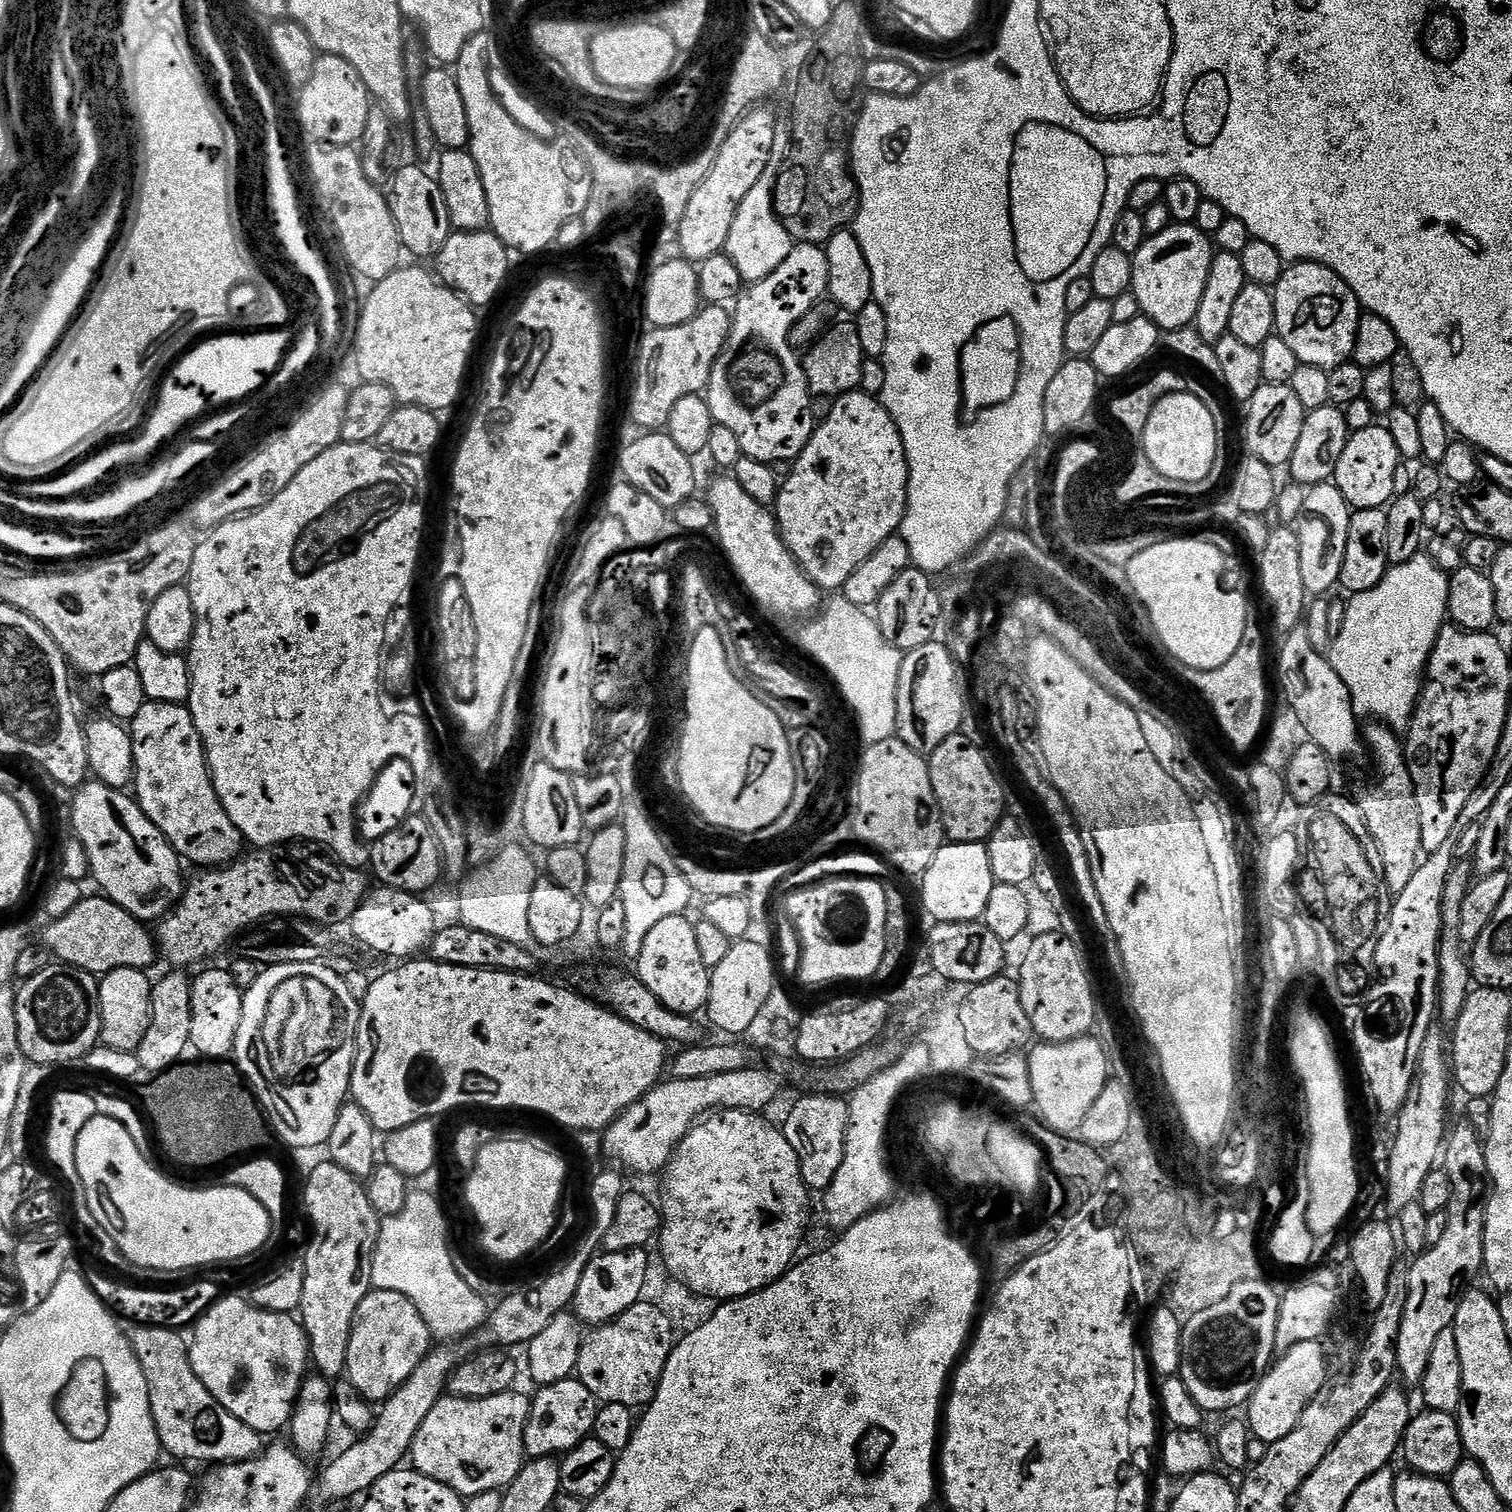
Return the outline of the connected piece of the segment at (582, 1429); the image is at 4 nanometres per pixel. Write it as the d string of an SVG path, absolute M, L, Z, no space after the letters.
M569 1378L562 1382L545 1384L540 1393L530 1400L530 1414L524 1431L524 1450L529 1457L563 1457L564 1453L574 1450L583 1440L592 1436L596 1421L598 1401L579 1378Z

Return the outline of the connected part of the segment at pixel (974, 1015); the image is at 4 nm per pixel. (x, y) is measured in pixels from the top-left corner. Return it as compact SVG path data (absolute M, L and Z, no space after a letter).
M1001 974L990 978L990 982L973 984L965 992L968 993L958 1005L958 1011L966 1043L970 1050L976 1052L977 1057L1010 1056L1029 1047L1028 1039L1034 1036L1032 1023L1022 1006L1019 983L1013 977L1011 980L1008 974Z

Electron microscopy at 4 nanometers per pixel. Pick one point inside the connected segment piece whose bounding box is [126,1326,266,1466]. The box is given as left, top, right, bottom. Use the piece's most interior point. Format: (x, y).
(192, 1425)

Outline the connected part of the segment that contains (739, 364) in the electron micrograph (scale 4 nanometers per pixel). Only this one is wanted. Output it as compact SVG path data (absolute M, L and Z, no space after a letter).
M796 242L792 245L789 257L773 273L753 283L735 301L730 338L722 354L718 354L714 362L714 370L710 374L706 389L706 399L713 421L729 428L737 436L744 455L758 458L758 462L773 466L780 466L783 460L795 462L808 445L808 439L814 431L814 419L812 420L811 414L808 413L814 403L814 397L808 391L801 357L798 352L796 356L791 342L788 341L788 335L796 323L804 320L807 311L825 299L829 274L828 254L821 245Z

